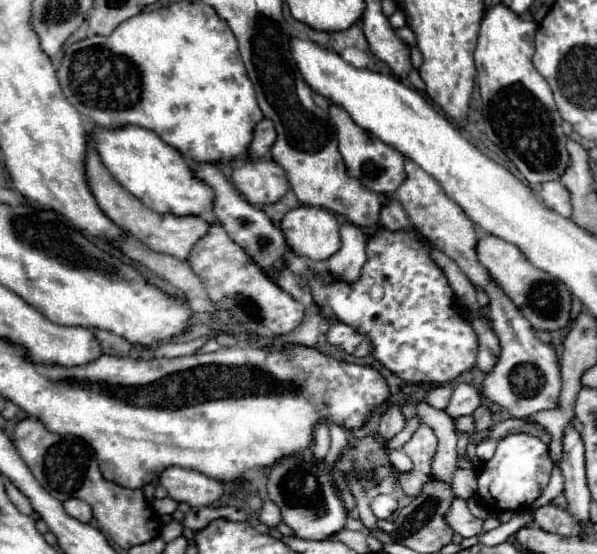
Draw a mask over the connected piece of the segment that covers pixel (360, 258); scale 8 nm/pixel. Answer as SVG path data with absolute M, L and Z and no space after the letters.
M344 224L340 228L342 248L328 258L330 276L334 280L344 280L346 284L354 284L360 278L362 266L366 264L366 236L358 226Z

